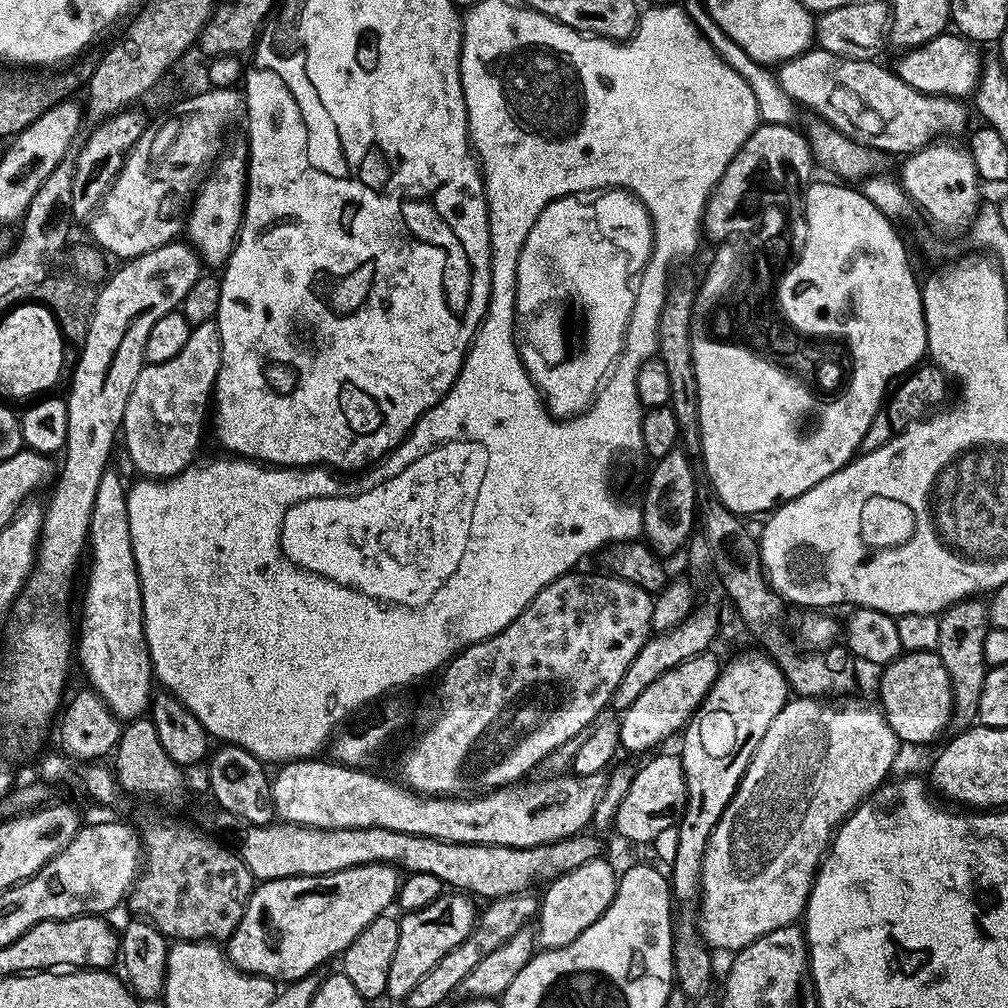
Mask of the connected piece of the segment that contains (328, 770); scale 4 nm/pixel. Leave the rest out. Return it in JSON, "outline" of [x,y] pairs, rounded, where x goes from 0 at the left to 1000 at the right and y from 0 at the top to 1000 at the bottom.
{"outline":[[[321,752],[287,754],[275,765],[279,765],[275,770],[273,767],[269,771],[270,795],[274,801],[274,810],[281,816],[299,817],[305,821],[382,821],[451,837],[493,837],[507,841],[525,841],[576,828],[582,822],[579,820],[588,816],[591,801],[595,798],[601,779],[598,769],[552,768],[544,772],[548,774],[525,773],[523,776],[503,778],[501,782],[494,782],[491,786],[472,788],[467,792],[419,790],[398,777],[388,778],[369,766],[361,766],[365,764],[330,756],[328,753],[317,753]]]}

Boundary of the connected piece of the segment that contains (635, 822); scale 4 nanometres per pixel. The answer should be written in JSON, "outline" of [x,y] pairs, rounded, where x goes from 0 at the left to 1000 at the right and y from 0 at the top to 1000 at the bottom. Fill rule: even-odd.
{"outline":[[[674,749],[650,750],[627,770],[625,784],[621,784],[621,792],[617,792],[609,811],[609,821],[631,837],[646,838],[657,823],[671,821],[683,796],[678,753]]]}

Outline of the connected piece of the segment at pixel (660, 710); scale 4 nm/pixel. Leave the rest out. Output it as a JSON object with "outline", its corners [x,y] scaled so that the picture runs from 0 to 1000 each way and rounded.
{"outline":[[[705,646],[694,647],[688,653],[661,665],[657,673],[649,673],[633,692],[614,711],[615,741],[623,746],[643,746],[654,740],[658,734],[674,727],[694,702],[694,697],[702,691],[702,686],[714,671],[715,656],[706,652]]]}

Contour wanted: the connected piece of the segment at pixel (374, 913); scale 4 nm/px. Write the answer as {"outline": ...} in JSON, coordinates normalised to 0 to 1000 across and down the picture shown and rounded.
{"outline":[[[367,856],[331,867],[289,869],[259,874],[252,882],[241,905],[240,914],[224,935],[226,950],[234,960],[250,967],[260,967],[275,975],[290,975],[309,967],[313,958],[329,948],[338,947],[371,913],[389,899],[396,881],[396,864],[388,857]]]}

